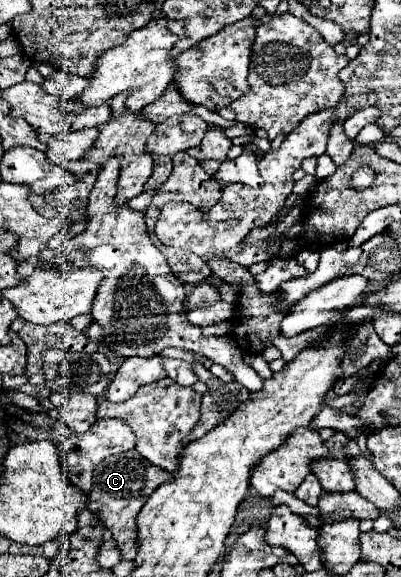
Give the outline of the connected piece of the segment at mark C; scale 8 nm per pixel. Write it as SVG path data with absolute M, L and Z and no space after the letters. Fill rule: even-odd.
M123 451L119 455L111 455L105 461L101 461L93 471L93 489L89 493L89 505L87 509L95 513L101 523L113 533L113 539L117 547L121 549L121 559L133 561L137 555L137 515L147 501L147 497L163 483L171 481L173 475L151 465L145 457L141 457L137 451Z

